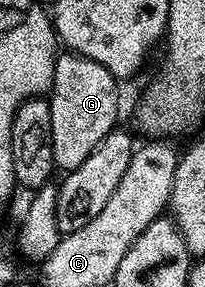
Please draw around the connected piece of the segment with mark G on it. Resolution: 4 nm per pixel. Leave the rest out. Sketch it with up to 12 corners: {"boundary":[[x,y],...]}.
{"boundary":[[59,52],[52,155],[80,167],[119,124],[119,82]]}

